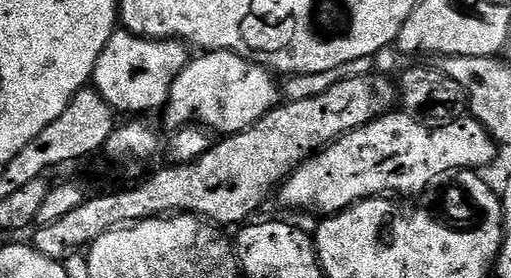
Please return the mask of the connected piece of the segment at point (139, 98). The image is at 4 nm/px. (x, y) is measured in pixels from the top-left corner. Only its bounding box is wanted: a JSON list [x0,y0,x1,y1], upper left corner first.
[92,29,191,116]

